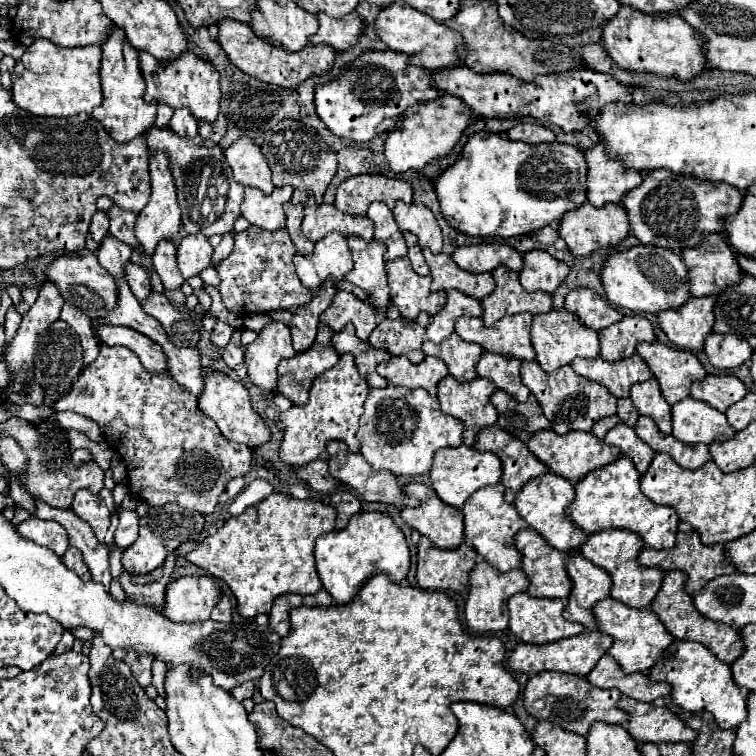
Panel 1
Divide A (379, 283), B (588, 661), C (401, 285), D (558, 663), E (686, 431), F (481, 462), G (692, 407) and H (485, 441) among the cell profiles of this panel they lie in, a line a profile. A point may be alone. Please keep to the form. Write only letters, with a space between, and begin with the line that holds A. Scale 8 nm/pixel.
A
B D
C
E G
F
H

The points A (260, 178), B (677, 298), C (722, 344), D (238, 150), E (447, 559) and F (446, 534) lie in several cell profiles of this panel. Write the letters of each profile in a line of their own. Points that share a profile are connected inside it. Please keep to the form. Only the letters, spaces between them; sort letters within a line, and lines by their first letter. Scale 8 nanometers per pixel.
A D
B
C
E
F

